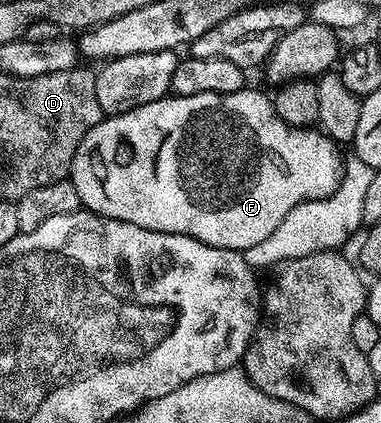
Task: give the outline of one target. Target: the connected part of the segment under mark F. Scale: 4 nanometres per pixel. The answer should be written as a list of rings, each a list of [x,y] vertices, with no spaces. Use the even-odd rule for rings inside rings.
[[[246,88],[230,94],[203,92],[199,96],[182,98],[166,96],[151,104],[143,104],[131,112],[102,117],[101,122],[95,124],[95,128],[91,128],[87,136],[83,136],[75,152],[73,167],[69,169],[69,178],[75,184],[75,192],[79,192],[82,207],[90,214],[97,214],[100,218],[123,220],[127,224],[139,224],[139,228],[147,228],[155,232],[182,234],[203,244],[211,244],[215,248],[242,252],[259,244],[261,239],[271,236],[275,232],[277,223],[281,222],[285,214],[291,212],[295,205],[308,199],[325,198],[336,191],[342,180],[343,158],[333,149],[335,149],[333,139],[325,137],[316,129],[286,126],[283,120],[279,120],[268,93],[260,94],[257,90]]]

